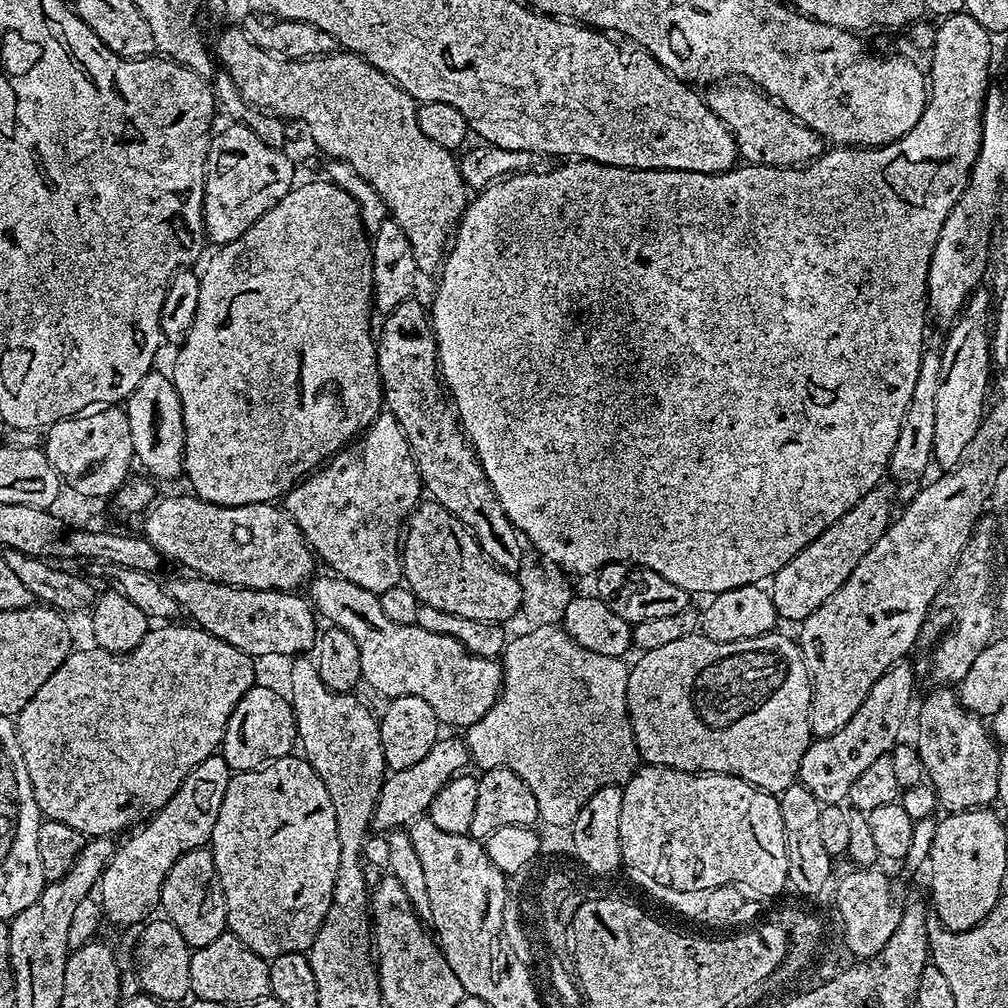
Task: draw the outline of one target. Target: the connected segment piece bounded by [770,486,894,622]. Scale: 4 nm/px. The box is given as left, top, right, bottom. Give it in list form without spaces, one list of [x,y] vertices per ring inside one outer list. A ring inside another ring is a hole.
[[[877,486],[854,502],[838,522],[834,522],[814,542],[810,542],[786,566],[782,566],[770,577],[770,595],[774,602],[774,610],[781,621],[796,620],[803,622],[814,610],[818,610],[850,578],[854,566],[866,558],[866,554],[882,538],[882,534],[888,529],[893,519],[892,512],[893,493],[887,492],[884,486]]]

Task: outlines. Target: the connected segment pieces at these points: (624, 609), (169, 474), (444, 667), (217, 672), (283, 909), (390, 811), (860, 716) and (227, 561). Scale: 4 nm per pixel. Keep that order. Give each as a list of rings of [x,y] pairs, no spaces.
[[[624,562],[605,564],[595,573],[595,580],[594,595],[630,625],[647,622],[650,618],[670,618],[670,614],[678,614],[690,607],[690,593],[687,590],[682,586],[674,586],[674,582],[662,578],[662,574],[649,568],[629,566]]]
[[[159,370],[146,373],[142,382],[128,395],[126,411],[130,422],[130,438],[135,459],[149,472],[149,477],[157,476],[160,480],[172,480],[184,471],[184,423],[182,422],[182,402],[178,398],[178,390],[172,385],[171,375],[164,376]]]
[[[313,575],[307,585],[307,595],[315,611],[321,617],[324,615],[329,625],[346,630],[346,634],[350,634],[350,638],[354,638],[354,642],[358,644],[365,685],[369,684],[374,691],[381,692],[384,698],[422,698],[441,722],[447,721],[448,716],[450,723],[467,726],[486,714],[486,710],[500,695],[500,686],[493,682],[492,685],[484,684],[481,688],[468,688],[468,664],[480,664],[481,656],[470,654],[466,646],[462,646],[462,642],[446,634],[422,630],[415,623],[390,622],[390,618],[382,614],[377,593],[362,590],[362,586],[341,576],[327,575]]]
[[[176,622],[149,627],[148,633],[129,652],[117,654],[104,652],[95,646],[89,648],[89,652],[76,650],[68,655],[63,666],[45,682],[42,690],[38,690],[38,694],[34,694],[34,698],[30,698],[28,705],[21,710],[19,716],[15,717],[14,723],[16,737],[20,740],[22,758],[26,762],[26,770],[30,774],[32,793],[41,813],[47,819],[66,822],[66,826],[74,826],[74,830],[81,832],[85,838],[111,837],[113,834],[117,834],[116,832],[122,831],[123,828],[131,829],[133,827],[131,824],[143,812],[151,814],[156,809],[166,806],[166,802],[170,802],[170,798],[174,798],[178,786],[182,786],[182,782],[190,774],[190,770],[194,770],[194,766],[198,766],[198,762],[214,755],[219,749],[221,741],[224,740],[224,727],[232,713],[232,707],[236,705],[238,698],[246,690],[250,690],[252,685],[257,683],[258,676],[256,676],[255,666],[252,665],[255,664],[253,657],[236,649],[230,642],[219,640],[214,634],[205,632],[197,626],[179,628]]]
[[[289,754],[277,760],[270,760],[261,768],[255,768],[249,772],[235,773],[226,786],[226,794],[222,798],[222,806],[218,810],[218,818],[214,822],[210,841],[216,877],[220,880],[220,889],[224,895],[226,918],[228,919],[227,931],[231,935],[237,936],[250,950],[254,950],[254,954],[265,958],[271,958],[278,954],[290,954],[291,952],[307,953],[328,913],[334,882],[340,865],[338,822],[334,818],[334,802],[330,802],[330,790],[326,790],[322,778],[314,771],[307,759],[297,756],[296,754]]]
[[[441,735],[436,745],[421,758],[414,762],[414,766],[406,766],[406,770],[397,772],[389,771],[384,778],[384,785],[376,799],[376,809],[372,814],[371,831],[376,834],[387,834],[393,830],[403,829],[415,818],[420,818],[427,813],[434,794],[453,776],[459,775],[464,767],[469,767],[470,757],[468,745],[463,739],[456,736]]]
[[[897,662],[880,675],[874,686],[870,686],[870,694],[866,694],[862,706],[854,710],[854,716],[846,726],[842,726],[842,730],[813,739],[808,745],[806,754],[802,754],[798,782],[806,786],[821,805],[843,805],[858,774],[862,774],[862,770],[877,758],[889,755],[901,739],[900,731],[904,728],[904,719],[911,704],[912,668],[908,662]]]
[[[195,494],[187,495],[168,496],[165,500],[157,499],[152,507],[143,513],[144,528],[142,528],[142,534],[160,551],[161,557],[168,559],[169,556],[170,559],[177,560],[180,564],[185,564],[189,568],[189,570],[187,569],[189,573],[199,574],[210,581],[229,585],[241,585],[245,588],[296,590],[300,588],[298,587],[300,583],[303,585],[313,575],[314,569],[312,569],[312,564],[314,565],[314,553],[309,548],[308,543],[305,542],[302,533],[298,530],[295,519],[285,509],[284,513],[282,509],[275,508],[277,505],[272,502],[267,504],[247,504],[246,506],[222,506],[221,504],[201,500]]]

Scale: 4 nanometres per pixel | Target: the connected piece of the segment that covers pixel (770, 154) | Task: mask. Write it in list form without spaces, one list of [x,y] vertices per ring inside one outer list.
[[[732,82],[727,86],[713,87],[709,92],[712,93],[706,96],[708,108],[731,130],[732,137],[736,139],[739,159],[744,164],[807,168],[826,151],[824,137],[810,130],[798,117],[790,115],[781,104],[777,104],[771,96],[764,95],[760,89]]]

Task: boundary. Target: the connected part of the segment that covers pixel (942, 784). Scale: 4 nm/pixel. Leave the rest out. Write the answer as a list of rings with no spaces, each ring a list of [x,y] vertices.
[[[937,687],[925,698],[916,736],[914,747],[924,766],[932,764],[930,783],[945,813],[982,808],[996,800],[1001,749],[990,735],[989,725],[967,712],[951,687]]]

